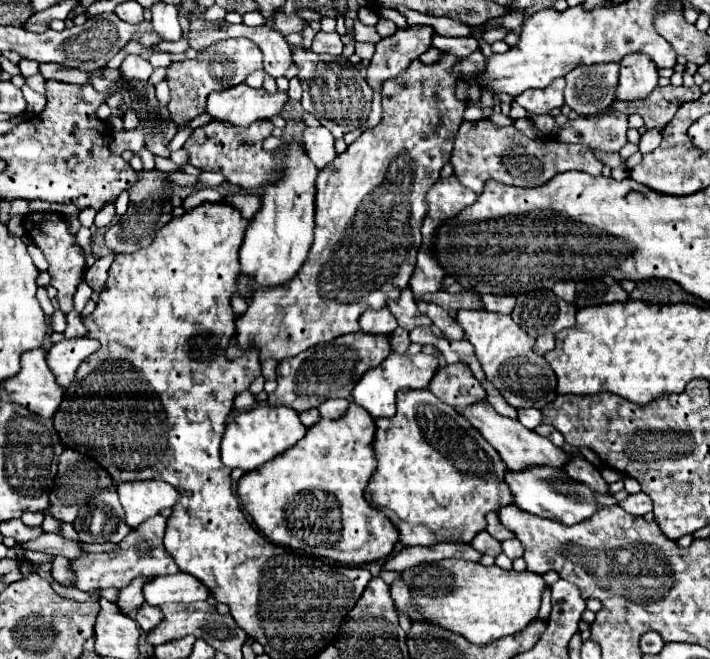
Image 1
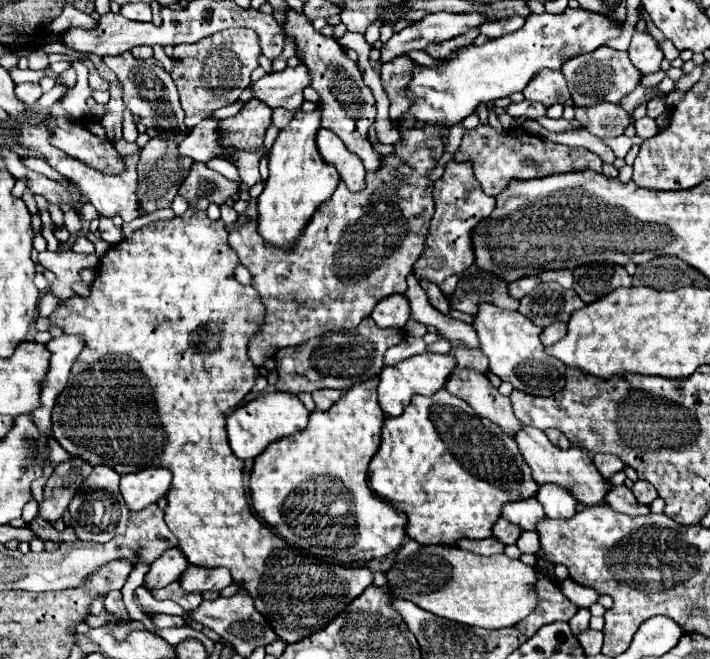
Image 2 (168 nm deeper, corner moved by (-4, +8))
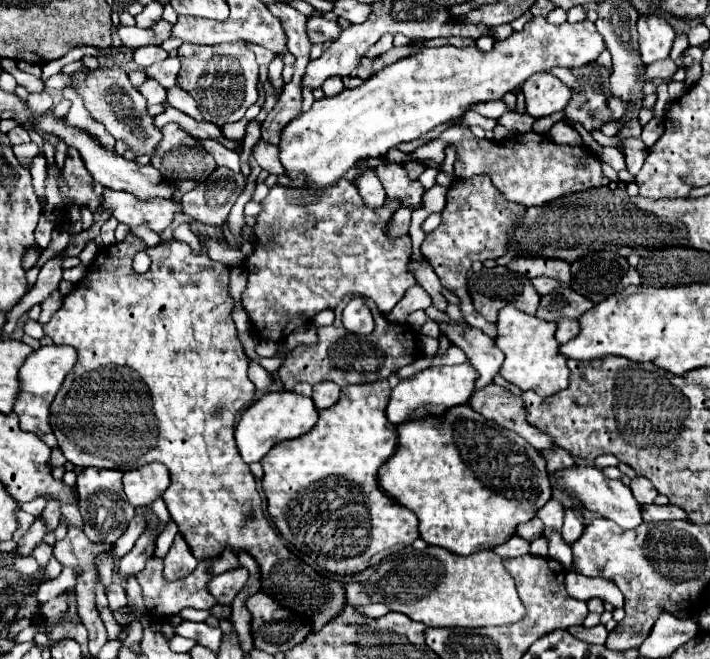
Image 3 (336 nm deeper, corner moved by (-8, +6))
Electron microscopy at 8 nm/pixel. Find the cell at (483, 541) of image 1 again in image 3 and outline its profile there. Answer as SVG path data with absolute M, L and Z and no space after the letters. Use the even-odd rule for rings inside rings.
M533 518L533 520L517 526L517 536L525 538L527 542L533 542L535 538L539 538L539 530L543 530L543 522L539 522L539 518Z

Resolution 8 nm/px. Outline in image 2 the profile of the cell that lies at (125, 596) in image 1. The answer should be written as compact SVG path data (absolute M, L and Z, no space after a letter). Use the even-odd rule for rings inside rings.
M171 548L171 552L163 552L163 556L159 556L155 564L151 564L149 574L145 576L145 588L163 588L179 580L179 574L183 574L187 566L189 562L179 548Z

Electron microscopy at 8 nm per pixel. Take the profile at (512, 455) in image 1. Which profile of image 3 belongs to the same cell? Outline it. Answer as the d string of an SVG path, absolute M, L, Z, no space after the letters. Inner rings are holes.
M581 464L581 466L569 466L569 468L563 468L563 470L557 470L553 474L553 484L561 492L565 492L567 496L577 498L583 508L587 508L591 512L597 512L603 518L609 518L609 520L617 522L625 530L635 528L643 522L641 514L639 514L639 504L633 498L631 490L621 480L609 480L601 470L597 470L593 466L583 466Z

